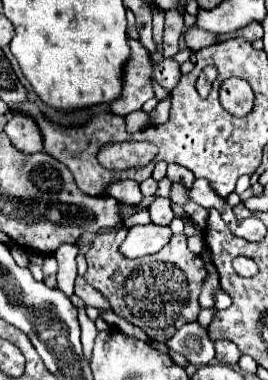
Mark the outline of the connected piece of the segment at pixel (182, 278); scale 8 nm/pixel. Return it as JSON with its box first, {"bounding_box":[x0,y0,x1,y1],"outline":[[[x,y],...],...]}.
{"bounding_box":[81,228,205,341],"outline":[[[128,228],[114,230],[109,233],[83,235],[81,243],[89,245],[87,251],[87,273],[83,279],[101,291],[113,311],[127,319],[129,323],[143,329],[149,337],[157,341],[167,341],[171,335],[191,319],[199,315],[199,293],[205,279],[205,267],[201,257],[193,257],[187,249],[185,235],[173,235],[171,243],[163,247],[159,253],[143,259],[125,259],[119,253],[119,247],[125,240]]]}

